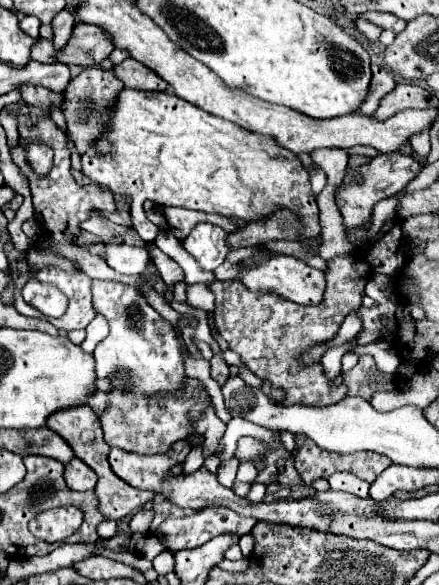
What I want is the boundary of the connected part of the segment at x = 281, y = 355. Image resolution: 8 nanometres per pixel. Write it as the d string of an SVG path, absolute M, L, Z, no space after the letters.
M354 252L328 260L328 268L324 270L324 274L326 274L326 292L324 292L322 302L316 304L316 306L294 304L294 302L284 300L276 294L254 294L236 280L213 282L210 290L216 296L214 318L216 318L220 336L228 342L230 350L240 354L240 358L244 360L244 364L250 368L252 374L256 374L258 378L270 382L274 388L282 388L282 392L286 394L284 404L288 404L288 406L290 404L312 404L312 406L334 404L334 402L338 402L346 396L346 388L344 386L330 388L328 386L330 380L324 376L322 366L314 364L314 366L302 368L298 364L298 356L304 348L310 348L312 344L318 344L318 342L324 342L324 340L330 340L338 332L338 328L340 328L342 320L348 316L348 312L362 306L362 296L364 296L364 288L366 288L366 282L368 282L368 272L372 274L372 264L368 260L362 260Z

